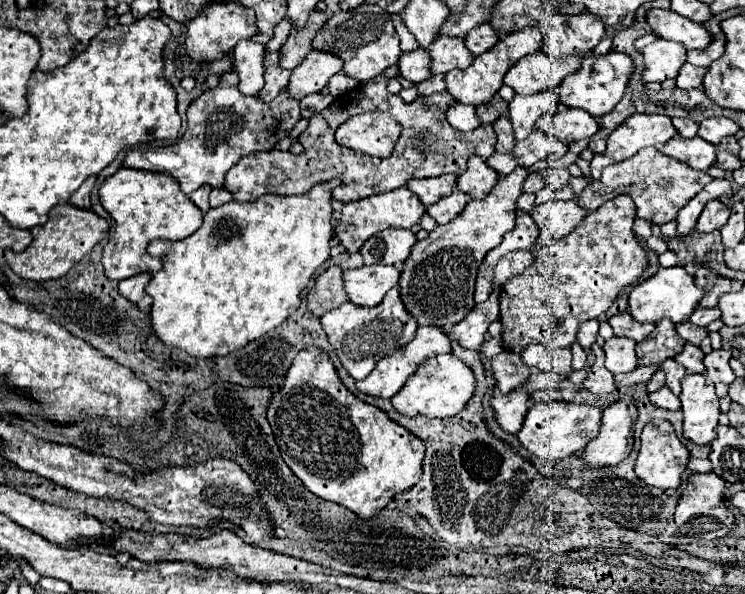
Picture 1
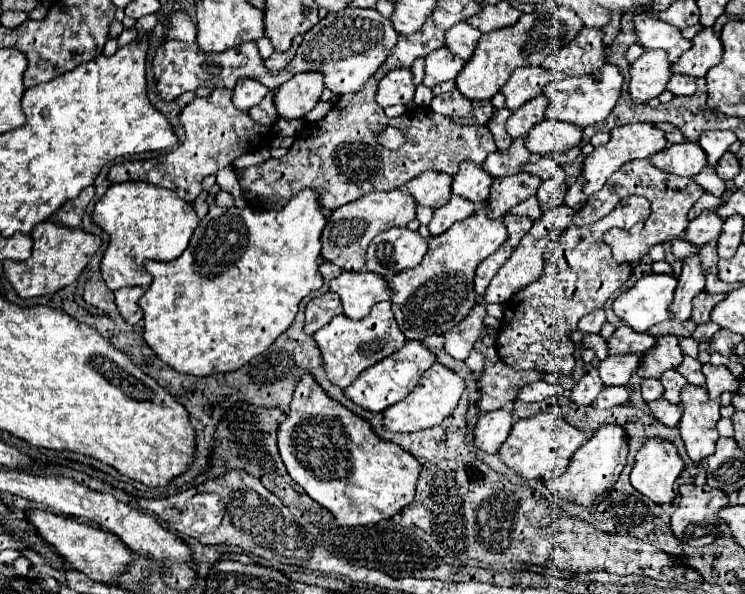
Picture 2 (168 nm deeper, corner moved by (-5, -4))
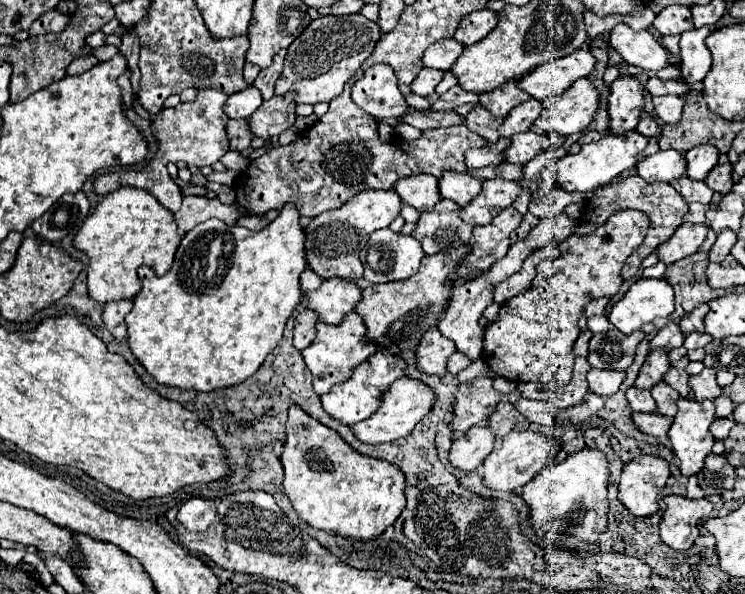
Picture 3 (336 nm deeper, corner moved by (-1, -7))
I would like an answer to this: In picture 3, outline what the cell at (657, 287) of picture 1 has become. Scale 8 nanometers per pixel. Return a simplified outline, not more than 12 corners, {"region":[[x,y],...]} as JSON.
{"region":[[637,279],[611,307],[621,333],[673,313],[665,279]]}

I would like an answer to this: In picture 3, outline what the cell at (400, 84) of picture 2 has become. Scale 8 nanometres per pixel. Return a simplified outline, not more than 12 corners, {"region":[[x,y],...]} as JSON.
{"region":[[365,71],[351,99],[377,119],[397,119],[409,107],[395,71]]}

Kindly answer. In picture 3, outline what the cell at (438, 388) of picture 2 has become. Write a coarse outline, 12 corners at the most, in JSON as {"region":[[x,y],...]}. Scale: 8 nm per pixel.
{"region":[[403,377],[383,407],[351,425],[369,445],[397,441],[433,409],[435,391]]}

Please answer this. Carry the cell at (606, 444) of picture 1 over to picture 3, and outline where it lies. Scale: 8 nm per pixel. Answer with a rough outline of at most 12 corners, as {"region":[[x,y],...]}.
{"region":[[589,447],[523,489],[547,543],[607,527],[605,453]]}

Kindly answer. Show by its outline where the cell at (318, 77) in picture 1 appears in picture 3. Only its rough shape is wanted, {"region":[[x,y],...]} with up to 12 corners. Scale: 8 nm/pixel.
{"region":[[297,93],[263,101],[249,117],[253,135],[269,139],[297,119]]}

